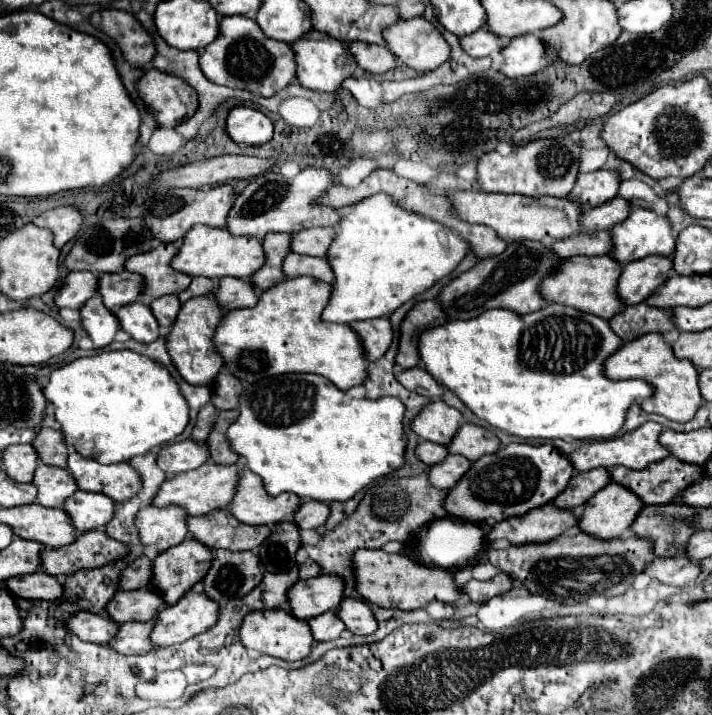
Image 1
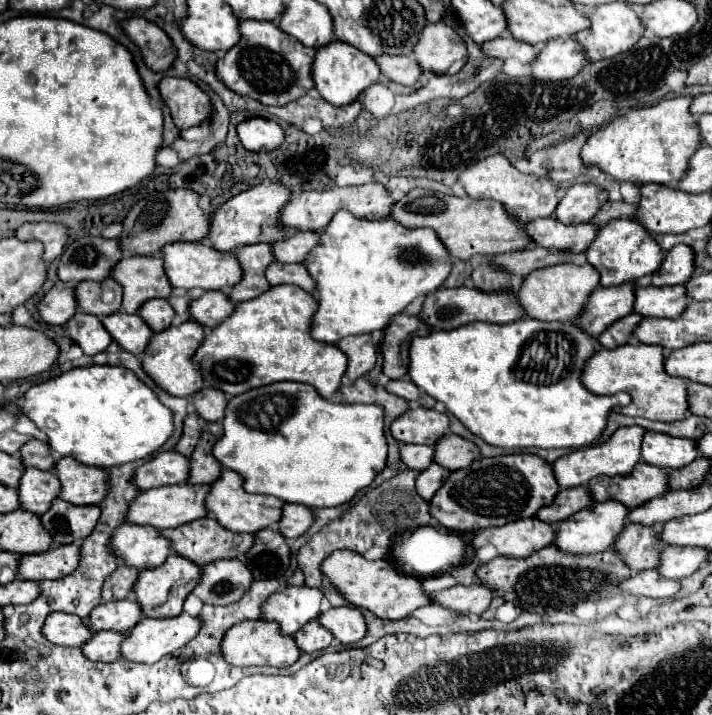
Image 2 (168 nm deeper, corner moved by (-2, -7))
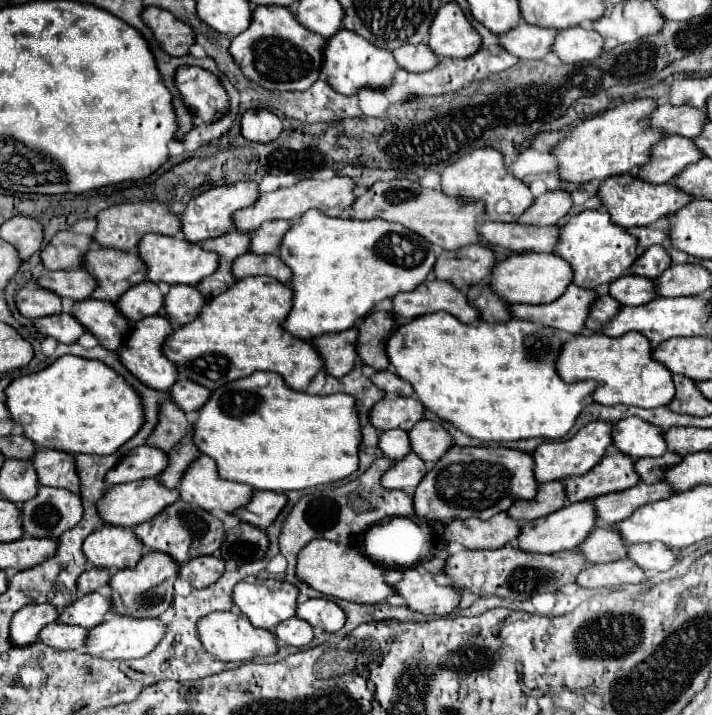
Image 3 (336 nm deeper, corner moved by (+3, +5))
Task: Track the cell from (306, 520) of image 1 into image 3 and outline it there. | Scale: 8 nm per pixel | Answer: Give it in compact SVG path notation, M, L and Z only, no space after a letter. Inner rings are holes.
M253 492L251 502L235 512L243 522L255 524L259 528L269 528L271 522L279 516L279 512L285 508L287 496L283 492Z

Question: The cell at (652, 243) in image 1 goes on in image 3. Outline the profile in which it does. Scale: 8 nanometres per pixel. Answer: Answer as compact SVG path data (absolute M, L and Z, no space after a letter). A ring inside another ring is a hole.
M585 210L569 218L569 222L561 228L555 252L571 264L575 272L573 282L583 288L597 288L601 284L611 284L613 280L627 274L639 256L637 238L629 234L623 226L611 222L607 210Z

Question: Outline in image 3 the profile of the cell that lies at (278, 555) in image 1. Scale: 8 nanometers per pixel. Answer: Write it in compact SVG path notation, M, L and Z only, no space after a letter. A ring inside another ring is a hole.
M241 522L239 526L227 530L221 556L225 560L233 560L237 566L263 560L269 550L269 538L265 530L255 528L253 524Z

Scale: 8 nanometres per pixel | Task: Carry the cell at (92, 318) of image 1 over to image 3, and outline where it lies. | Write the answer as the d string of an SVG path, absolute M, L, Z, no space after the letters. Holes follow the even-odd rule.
M67 312L35 320L35 326L45 336L53 336L53 338L57 338L57 342L63 342L63 344L73 344L79 340L79 336L83 332L87 332L85 326L79 324L79 320Z

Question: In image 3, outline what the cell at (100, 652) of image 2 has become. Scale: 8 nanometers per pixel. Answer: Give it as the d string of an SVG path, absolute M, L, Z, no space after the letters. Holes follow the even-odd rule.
M49 624L43 628L43 634L39 634L39 640L53 648L63 650L81 650L87 644L87 628L77 628L69 624Z

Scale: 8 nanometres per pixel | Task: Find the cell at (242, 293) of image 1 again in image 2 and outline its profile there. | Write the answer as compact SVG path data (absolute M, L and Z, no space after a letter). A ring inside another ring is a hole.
M218 290L204 292L200 298L192 300L188 306L192 320L202 324L204 328L214 328L228 314L232 314L232 310L234 310L234 304L228 300L224 292L218 292Z

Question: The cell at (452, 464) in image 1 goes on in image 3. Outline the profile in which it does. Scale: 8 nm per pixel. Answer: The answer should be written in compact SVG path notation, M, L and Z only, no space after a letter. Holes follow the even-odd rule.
M407 454L383 474L383 486L389 490L413 490L427 474L425 462L417 454Z

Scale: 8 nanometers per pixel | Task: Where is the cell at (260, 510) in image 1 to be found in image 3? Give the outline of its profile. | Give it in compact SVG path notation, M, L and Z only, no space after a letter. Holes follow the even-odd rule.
M199 456L187 470L181 480L181 498L189 504L195 504L199 508L211 510L223 510L223 512L235 512L253 496L253 488L239 482L223 480L217 472L215 460L209 456Z

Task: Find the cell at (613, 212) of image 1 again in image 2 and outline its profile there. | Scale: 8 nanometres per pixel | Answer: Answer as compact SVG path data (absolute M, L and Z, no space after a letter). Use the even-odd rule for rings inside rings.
M542 218L542 220L532 220L524 224L524 232L536 246L580 254L588 248L598 228L588 222L566 226L566 224L560 224L556 218Z

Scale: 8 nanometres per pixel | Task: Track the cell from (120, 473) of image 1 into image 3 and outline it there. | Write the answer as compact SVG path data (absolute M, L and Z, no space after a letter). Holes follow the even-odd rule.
M41 448L35 452L33 458L35 470L39 472L39 484L65 488L69 492L79 492L81 480L77 474L75 458L67 452Z

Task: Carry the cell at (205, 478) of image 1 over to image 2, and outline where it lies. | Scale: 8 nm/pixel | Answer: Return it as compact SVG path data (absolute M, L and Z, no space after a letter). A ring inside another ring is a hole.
M178 484L178 486L160 486L144 490L136 496L136 500L130 502L130 508L126 512L126 522L140 524L140 526L154 526L158 530L164 528L176 528L180 524L186 524L190 520L198 520L208 516L204 506L204 496L208 492L208 486L192 486L192 484Z

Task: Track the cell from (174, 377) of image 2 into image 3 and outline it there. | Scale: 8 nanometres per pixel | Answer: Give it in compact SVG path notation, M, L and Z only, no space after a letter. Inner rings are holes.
M147 316L139 322L135 322L129 338L127 338L127 346L123 344L123 352L121 352L121 362L123 366L135 374L143 384L155 388L155 390L169 390L171 384L177 382L177 366L163 354L163 340L167 340L173 334L173 326L169 324L167 318L163 316Z

